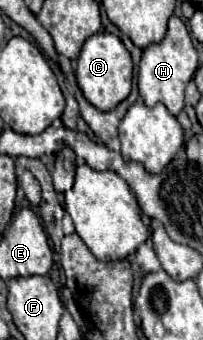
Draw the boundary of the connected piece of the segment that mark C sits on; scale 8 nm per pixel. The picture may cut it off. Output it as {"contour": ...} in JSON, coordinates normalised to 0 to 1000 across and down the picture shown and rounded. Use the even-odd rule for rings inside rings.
{"contour":[[[483,94],[443,106],[384,165],[384,200],[374,200],[374,235],[414,276],[414,288],[443,306],[473,306],[473,318],[571,318],[591,294],[631,288],[650,259],[650,171],[621,135],[591,124],[581,106],[542,94]]]}

